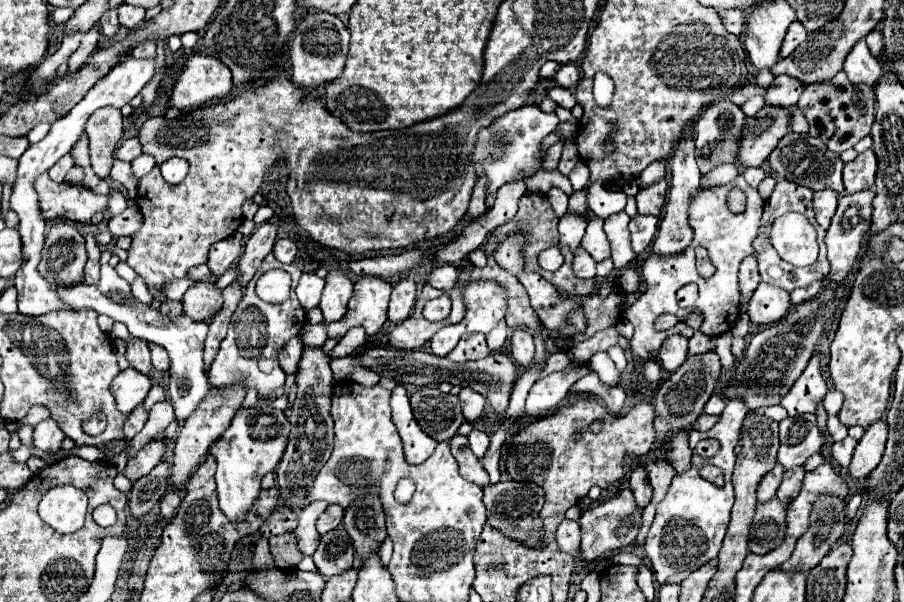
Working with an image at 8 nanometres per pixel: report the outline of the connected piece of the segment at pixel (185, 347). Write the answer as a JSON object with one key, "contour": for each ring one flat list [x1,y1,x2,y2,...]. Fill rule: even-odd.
{"contour":[[105,264,103,268,103,278,97,284,63,284,63,286,53,286,53,292,57,292,57,296,61,298,63,304,67,304,73,310,81,310,81,308,91,308,99,314,111,316,117,322,123,322,129,332,137,338,143,338,147,342,155,342,163,348,169,350,171,354,171,382,169,382,169,402,175,408,177,420,185,422,195,410,197,404,201,404,201,400,209,394,209,380,205,374,205,362,203,362,203,342,207,336,207,324,205,322,193,322,185,316,179,316,177,320,167,320,161,318,159,310,151,310,147,304,141,304,137,298,133,298,131,294,131,286,129,282,125,282,109,264]]}

